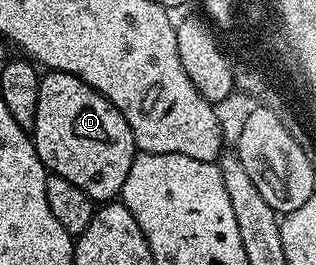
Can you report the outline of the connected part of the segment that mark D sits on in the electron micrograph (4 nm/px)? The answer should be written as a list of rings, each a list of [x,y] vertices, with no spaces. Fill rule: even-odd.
[[[50,71],[42,77],[32,140],[50,173],[76,183],[96,203],[113,202],[121,194],[136,156],[134,136],[124,115],[108,98],[71,73]]]

